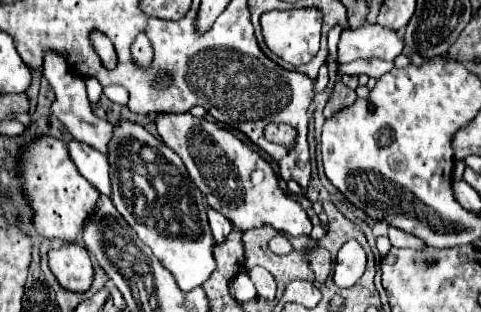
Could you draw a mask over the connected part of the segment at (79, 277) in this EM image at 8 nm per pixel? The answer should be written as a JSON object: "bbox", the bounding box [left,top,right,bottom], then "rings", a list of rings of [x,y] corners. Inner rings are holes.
{"bbox":[49,243,93,291],"rings":[[[63,243],[49,251],[49,269],[59,285],[69,291],[87,291],[93,281],[93,267],[89,253],[79,243]]]}

